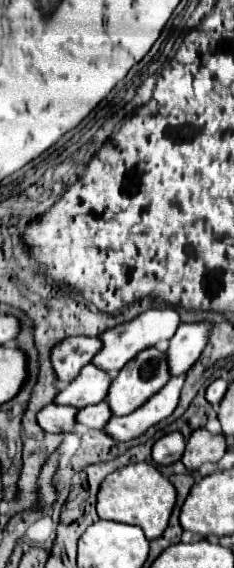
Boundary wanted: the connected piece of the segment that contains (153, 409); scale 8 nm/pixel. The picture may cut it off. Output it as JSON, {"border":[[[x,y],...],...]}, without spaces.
{"border":[[[184,375],[172,377],[172,381],[168,381],[168,385],[160,389],[160,393],[156,393],[156,397],[150,397],[134,413],[130,413],[128,417],[112,417],[112,421],[108,421],[104,431],[114,441],[130,441],[140,437],[146,429],[172,415],[172,411],[178,405],[182,385],[184,385]]]}

